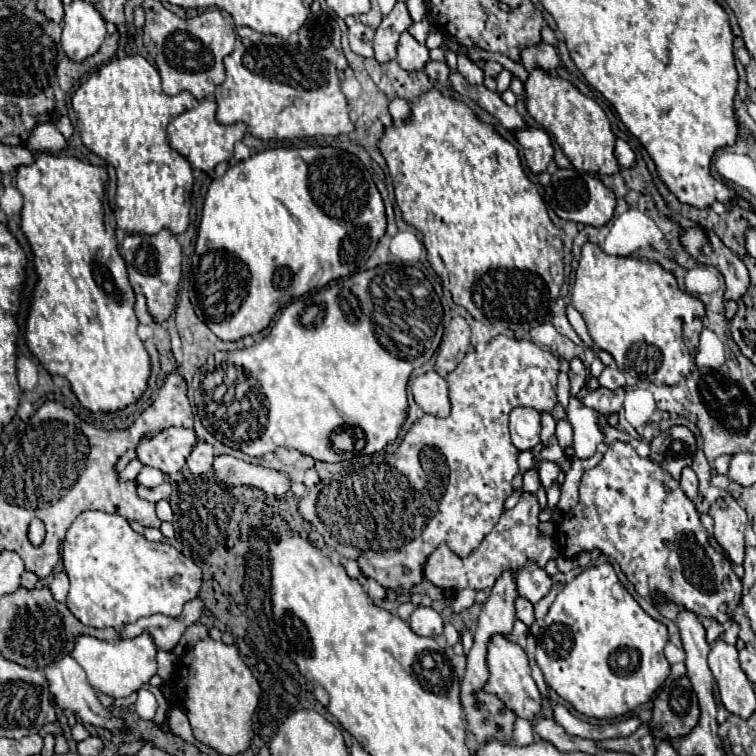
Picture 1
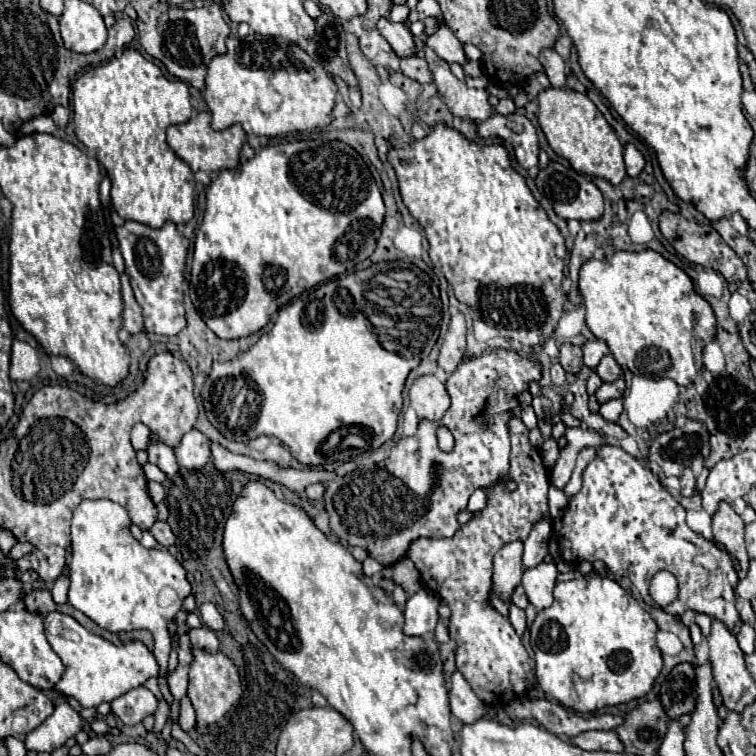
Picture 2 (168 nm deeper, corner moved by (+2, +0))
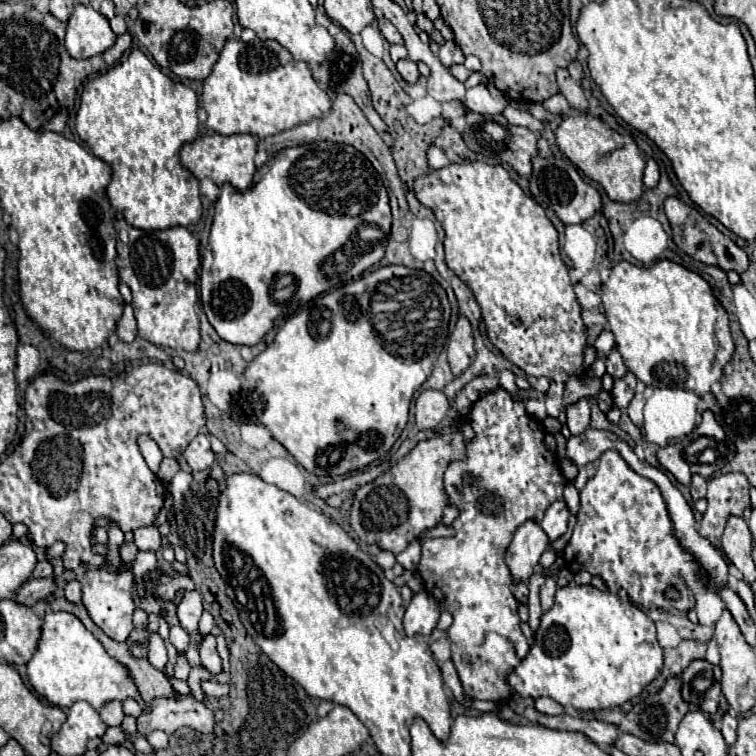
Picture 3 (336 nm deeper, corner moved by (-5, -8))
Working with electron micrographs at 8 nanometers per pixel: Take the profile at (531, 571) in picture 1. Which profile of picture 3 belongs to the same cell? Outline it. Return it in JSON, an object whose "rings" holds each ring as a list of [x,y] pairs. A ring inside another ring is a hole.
{"rings":[[[556,500],[544,514],[542,518],[542,528],[544,532],[550,536],[550,540],[556,540],[560,538],[564,532],[566,532],[566,526],[568,526],[568,518],[570,518],[570,512],[568,512],[568,506],[564,500]]]}

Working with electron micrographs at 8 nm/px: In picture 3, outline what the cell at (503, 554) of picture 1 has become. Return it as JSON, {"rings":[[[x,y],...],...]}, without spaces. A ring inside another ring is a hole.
{"rings":[[[496,388],[484,396],[480,396],[472,406],[470,406],[470,412],[468,412],[468,422],[474,430],[474,440],[466,442],[466,458],[464,460],[454,460],[448,464],[448,470],[444,472],[444,488],[446,488],[446,494],[448,494],[448,504],[456,506],[458,508],[458,518],[452,522],[452,528],[454,528],[454,536],[452,538],[426,538],[422,542],[422,558],[420,558],[420,564],[418,564],[418,574],[422,578],[422,584],[424,588],[438,600],[440,608],[448,610],[452,614],[452,624],[450,628],[446,630],[448,634],[448,640],[450,640],[450,648],[452,648],[452,660],[454,660],[454,666],[460,674],[460,680],[462,680],[462,686],[464,686],[464,692],[472,698],[478,698],[478,700],[494,700],[498,704],[504,704],[510,700],[512,696],[512,690],[510,686],[506,684],[506,676],[522,662],[522,650],[528,646],[524,634],[520,632],[520,618],[518,618],[518,600],[514,598],[512,594],[512,574],[504,562],[504,554],[506,554],[506,548],[510,546],[510,540],[512,540],[512,534],[518,530],[518,526],[526,520],[538,520],[544,516],[546,508],[560,500],[562,498],[562,490],[564,490],[564,484],[566,484],[566,478],[560,474],[560,466],[558,466],[558,458],[554,452],[550,452],[546,446],[544,446],[544,432],[540,430],[542,428],[542,422],[534,420],[532,416],[528,416],[528,412],[524,410],[524,402],[522,400],[516,400],[512,394],[508,394],[504,388]],[[464,656],[470,658],[470,662],[464,662]]]}

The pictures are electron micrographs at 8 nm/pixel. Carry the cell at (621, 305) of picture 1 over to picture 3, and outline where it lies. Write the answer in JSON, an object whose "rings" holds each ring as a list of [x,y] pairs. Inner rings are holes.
{"rings":[[[660,260],[650,268],[638,268],[630,262],[620,262],[612,268],[606,284],[602,284],[600,296],[602,296],[602,308],[608,316],[610,330],[616,336],[616,346],[624,358],[626,368],[646,386],[686,388],[698,396],[704,396],[711,392],[715,382],[721,380],[722,369],[734,354],[734,342],[730,334],[728,314],[714,296],[710,284],[700,274],[686,270],[684,266],[672,260]]]}

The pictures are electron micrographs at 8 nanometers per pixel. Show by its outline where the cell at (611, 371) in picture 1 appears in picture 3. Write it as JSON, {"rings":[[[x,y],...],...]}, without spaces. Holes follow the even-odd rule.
{"rings":[[[616,348],[610,350],[610,354],[606,356],[606,372],[612,376],[612,378],[622,378],[626,374],[626,366],[622,362],[622,356]]]}

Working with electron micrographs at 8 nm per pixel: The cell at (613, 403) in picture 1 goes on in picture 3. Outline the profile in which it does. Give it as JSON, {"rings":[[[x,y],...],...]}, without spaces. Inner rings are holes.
{"rings":[[[626,372],[624,378],[614,380],[614,388],[612,388],[612,396],[614,396],[614,404],[620,410],[626,410],[630,400],[634,398],[634,390],[636,390],[636,376],[632,372]]]}

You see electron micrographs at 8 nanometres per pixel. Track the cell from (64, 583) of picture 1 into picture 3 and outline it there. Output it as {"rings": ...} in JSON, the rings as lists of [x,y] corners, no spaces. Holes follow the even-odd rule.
{"rings":[[[70,580],[64,588],[64,596],[70,600],[70,602],[80,602],[82,600],[82,586],[80,586],[80,580]]]}

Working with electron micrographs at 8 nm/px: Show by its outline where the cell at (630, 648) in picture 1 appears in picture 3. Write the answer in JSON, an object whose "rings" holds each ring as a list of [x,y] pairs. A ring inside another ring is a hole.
{"rings":[[[562,586],[556,590],[554,594],[554,604],[548,612],[542,614],[542,620],[540,620],[540,626],[536,630],[536,636],[534,636],[534,644],[530,646],[526,658],[520,662],[520,666],[516,666],[512,670],[512,674],[508,674],[506,682],[508,686],[512,688],[514,694],[518,696],[524,696],[524,698],[540,698],[540,696],[550,696],[552,700],[556,700],[558,704],[562,706],[574,706],[576,710],[604,710],[604,708],[614,708],[614,706],[620,706],[628,700],[632,700],[634,696],[638,696],[662,670],[662,648],[656,640],[656,628],[654,628],[654,622],[638,608],[634,606],[632,602],[622,602],[618,596],[610,594],[610,592],[602,592],[594,586]]]}

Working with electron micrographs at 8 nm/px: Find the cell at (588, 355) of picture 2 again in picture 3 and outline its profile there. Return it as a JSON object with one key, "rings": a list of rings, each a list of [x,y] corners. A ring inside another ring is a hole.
{"rings":[[[602,330],[594,342],[594,348],[598,350],[600,356],[606,356],[614,348],[614,334],[610,330]]]}

